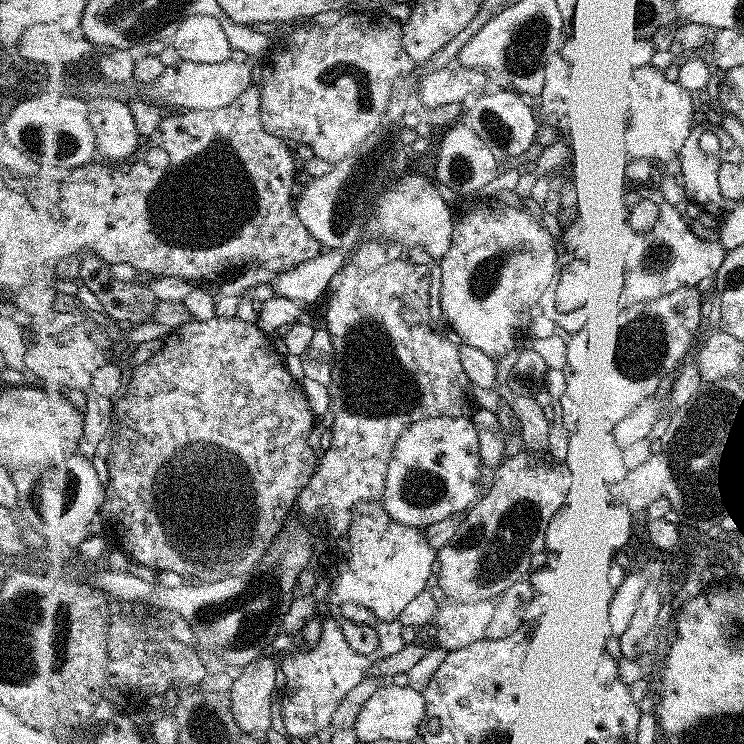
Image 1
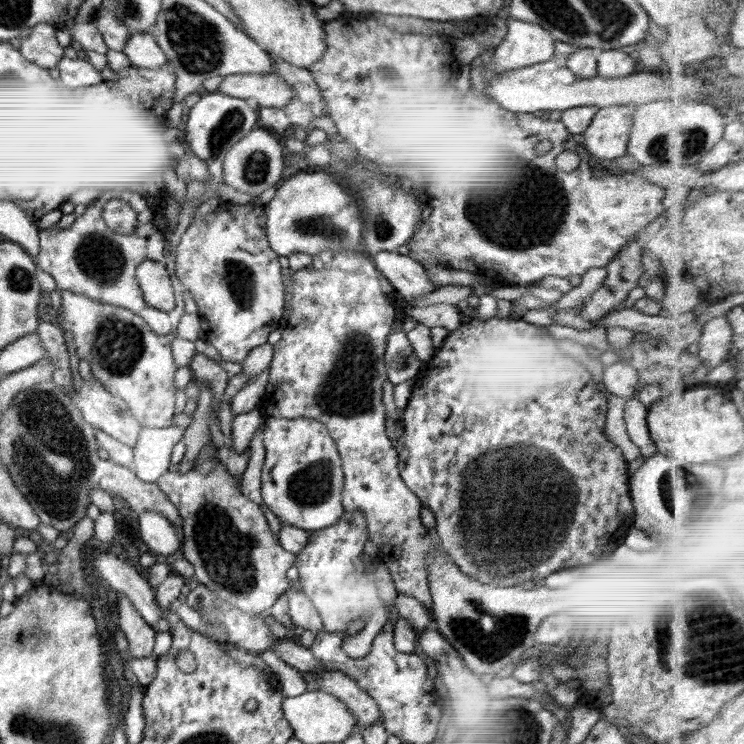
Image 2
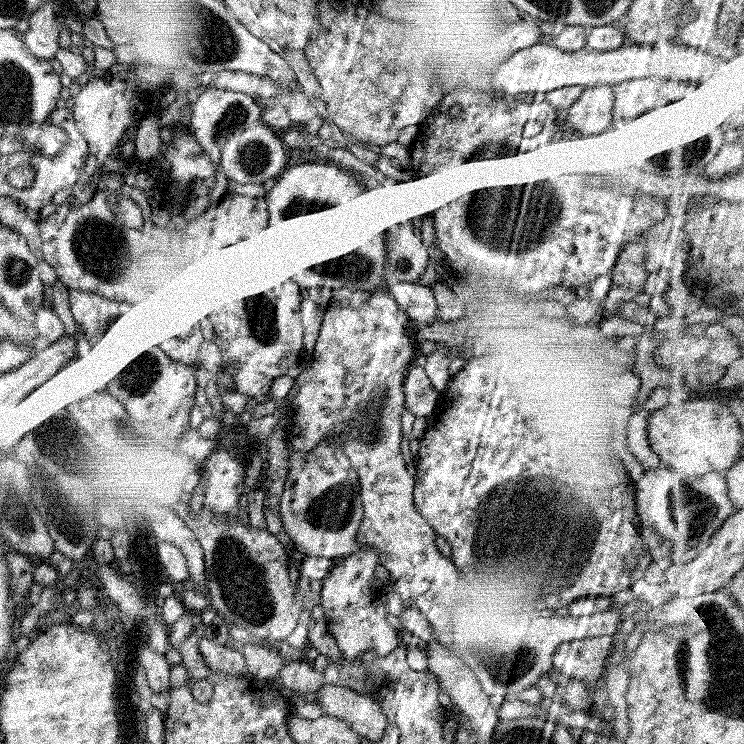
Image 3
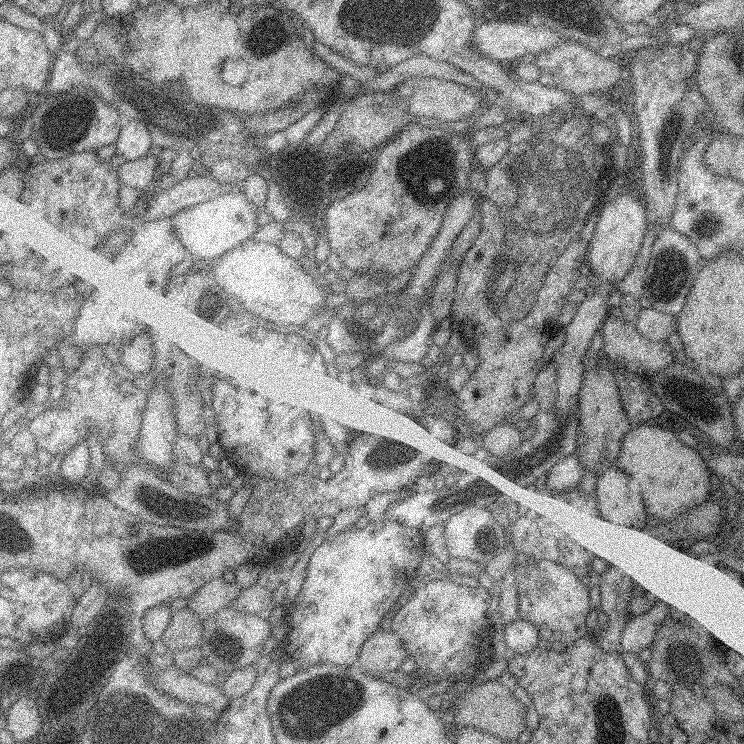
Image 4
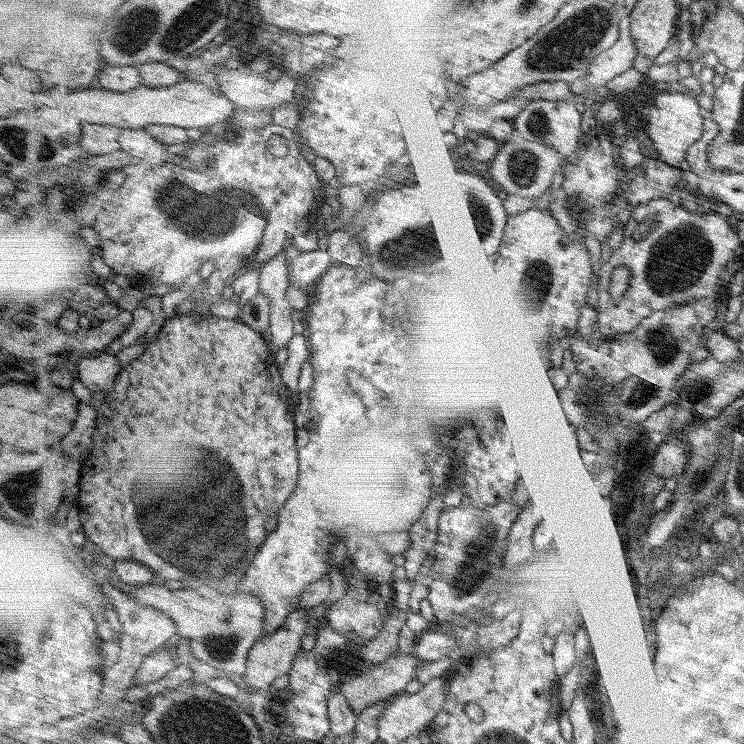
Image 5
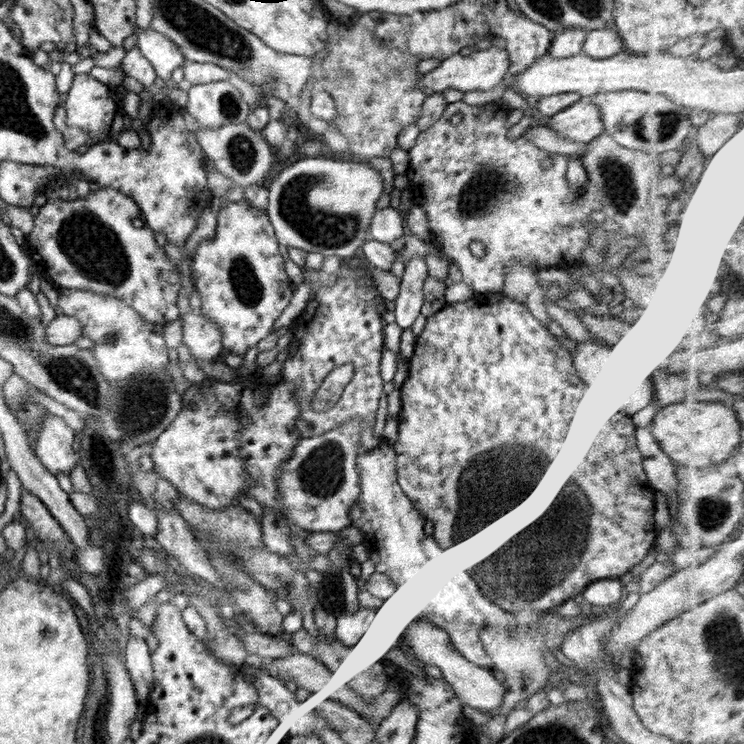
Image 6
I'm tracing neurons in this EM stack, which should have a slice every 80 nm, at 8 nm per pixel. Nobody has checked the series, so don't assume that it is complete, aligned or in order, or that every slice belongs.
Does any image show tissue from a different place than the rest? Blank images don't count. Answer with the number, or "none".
4

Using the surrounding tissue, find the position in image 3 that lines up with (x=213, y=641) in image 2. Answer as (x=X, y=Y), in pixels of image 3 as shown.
(x=229, y=669)

